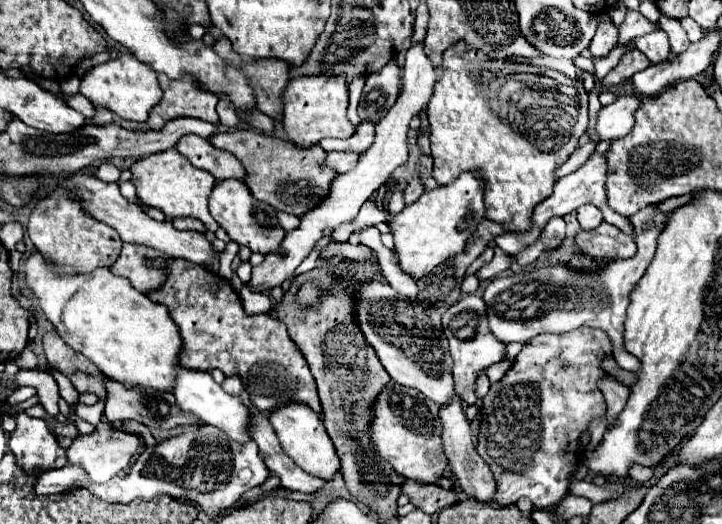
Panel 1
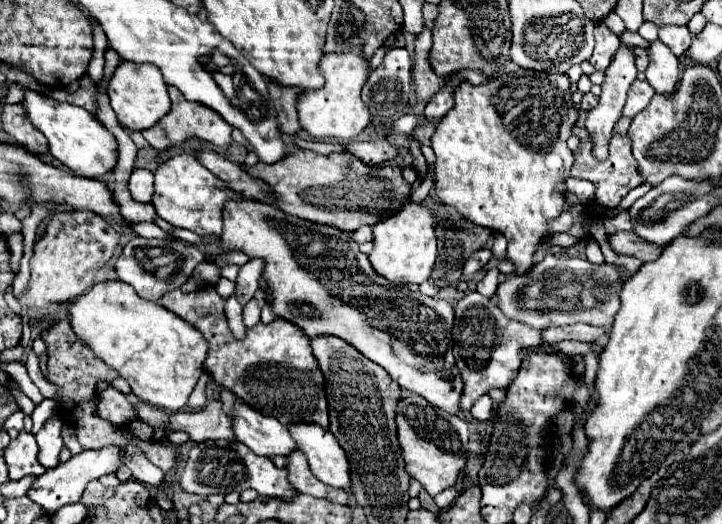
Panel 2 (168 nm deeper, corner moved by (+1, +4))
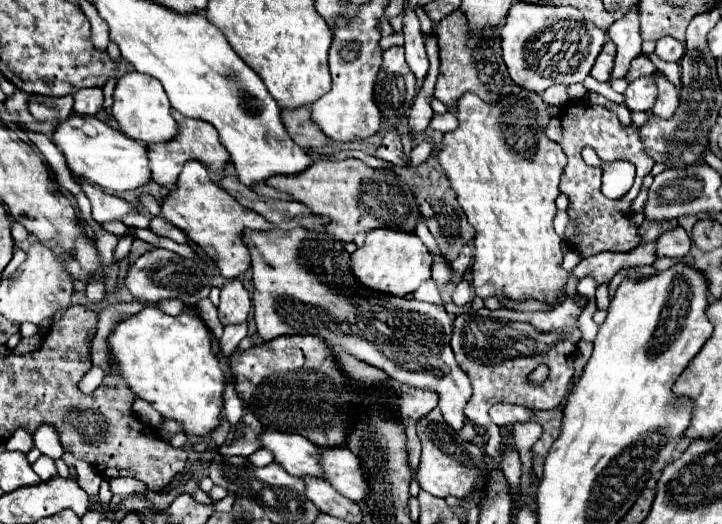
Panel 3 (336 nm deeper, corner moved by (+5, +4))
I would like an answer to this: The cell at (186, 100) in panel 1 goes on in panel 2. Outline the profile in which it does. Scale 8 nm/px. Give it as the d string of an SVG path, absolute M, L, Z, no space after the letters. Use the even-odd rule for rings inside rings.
M168 86L168 94L172 100L170 112L164 118L160 118L160 122L156 122L156 126L142 130L142 136L148 140L150 146L154 146L156 150L164 150L168 146L184 142L188 136L196 136L200 140L206 140L206 142L222 146L222 148L232 144L232 136L230 136L232 126L228 126L228 122L224 122L224 118L220 118L220 114L216 114L212 108L208 108L200 102L188 102L174 86Z

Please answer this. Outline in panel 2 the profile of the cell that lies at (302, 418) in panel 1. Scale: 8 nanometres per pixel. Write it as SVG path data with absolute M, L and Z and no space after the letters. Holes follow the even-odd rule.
M298 422L288 426L296 446L304 452L312 474L328 486L348 488L350 486L350 468L344 450L336 438L318 424Z

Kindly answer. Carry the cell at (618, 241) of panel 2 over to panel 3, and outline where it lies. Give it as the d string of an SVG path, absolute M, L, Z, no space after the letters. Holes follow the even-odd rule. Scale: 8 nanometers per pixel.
M676 226L674 230L668 230L664 232L660 238L658 238L658 244L656 244L656 250L658 250L658 256L670 256L670 258L680 258L684 254L688 254L690 250L690 236L686 234L686 230L682 226Z

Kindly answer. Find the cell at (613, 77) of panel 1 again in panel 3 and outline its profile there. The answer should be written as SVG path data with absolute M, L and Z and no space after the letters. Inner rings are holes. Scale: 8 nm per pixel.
M640 54L638 58L634 58L634 60L632 60L632 66L630 66L628 74L626 74L626 80L628 80L628 82L632 82L632 80L636 80L636 78L650 76L650 74L654 74L654 72L656 72L656 66L652 64L652 60Z

